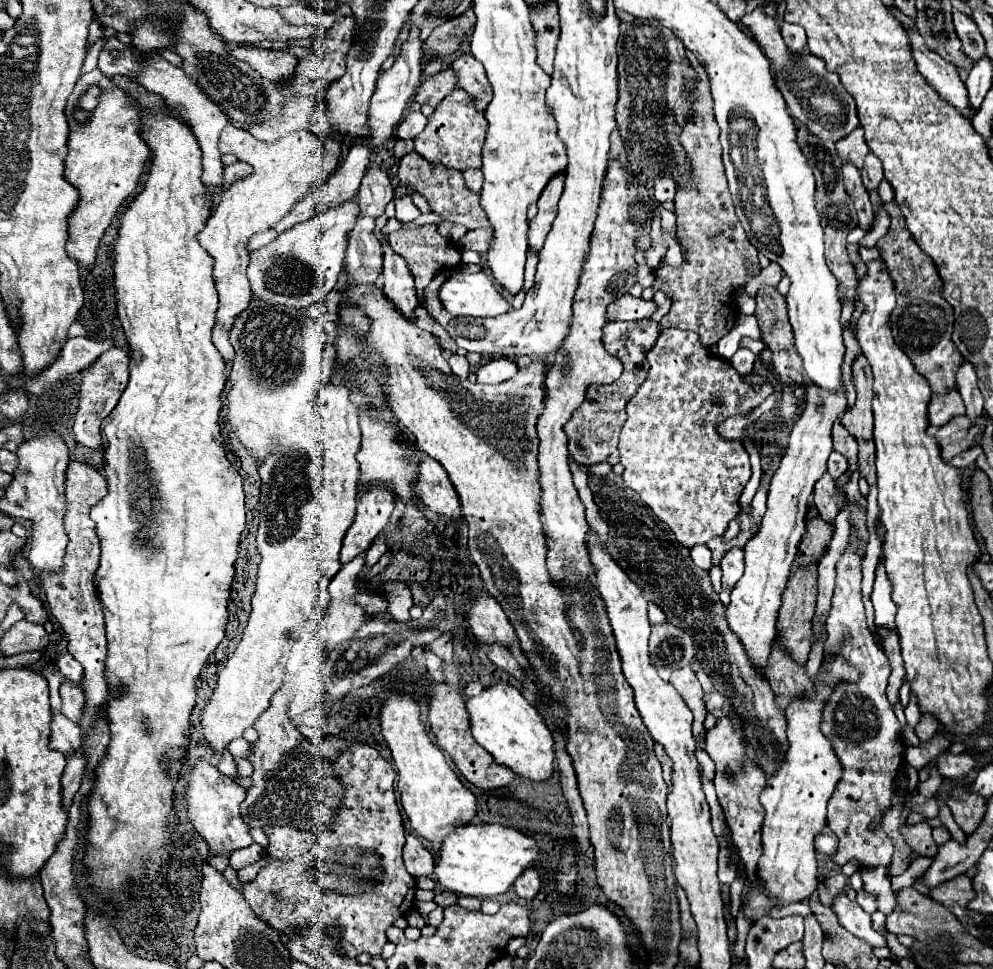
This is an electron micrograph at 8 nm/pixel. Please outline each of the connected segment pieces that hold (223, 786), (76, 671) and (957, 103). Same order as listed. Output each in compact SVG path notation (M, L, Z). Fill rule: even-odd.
M207 761L195 763L189 779L189 787L187 787L187 799L185 799L189 819L195 825L195 829L201 833L201 837L207 841L207 845L215 849L219 855L229 855L231 851L249 847L253 843L249 835L249 827L239 817L239 803L243 801L243 795L245 795L245 789L233 783L215 765Z
M59 653L57 657L55 657L55 665L57 665L57 669L63 673L63 677L65 679L71 679L73 683L77 683L77 685L81 685L81 681L83 681L83 667L79 667L79 663L73 659L73 655L71 653Z
M909 31L909 37L911 37L911 47L913 47L913 59L917 63L919 73L939 93L941 99L951 103L967 119L973 119L977 111L969 103L967 87L961 81L957 69L951 67L951 63L939 59L935 51L927 51L927 45L923 43L923 37L919 33Z

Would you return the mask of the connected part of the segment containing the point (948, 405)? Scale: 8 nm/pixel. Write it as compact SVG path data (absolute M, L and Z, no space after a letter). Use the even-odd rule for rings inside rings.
M953 387L943 395L933 395L929 403L929 421L931 425L945 425L957 415L965 415L965 405L959 391Z

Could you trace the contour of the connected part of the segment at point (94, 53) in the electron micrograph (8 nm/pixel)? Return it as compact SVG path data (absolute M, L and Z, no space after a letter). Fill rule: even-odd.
M101 37L101 39L97 39L93 45L87 49L85 60L83 63L83 73L88 73L93 70L93 67L97 65L97 57L99 57L99 53L101 53L101 49L103 49L103 45L105 45L105 37Z

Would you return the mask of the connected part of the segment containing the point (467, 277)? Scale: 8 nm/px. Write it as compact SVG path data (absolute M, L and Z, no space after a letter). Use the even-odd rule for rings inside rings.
M453 269L439 291L443 307L457 317L497 317L511 309L485 271L463 273Z

